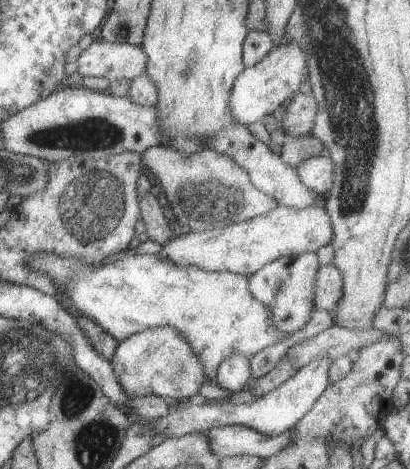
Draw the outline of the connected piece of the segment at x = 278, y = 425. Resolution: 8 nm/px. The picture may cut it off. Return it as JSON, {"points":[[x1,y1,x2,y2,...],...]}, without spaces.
{"points":[[317,359,300,368,287,382,266,395,258,397,250,404,232,405,227,400,211,400,207,404,188,405,167,413,163,418,149,419,155,434,163,434,166,438,179,438,191,433,207,432,209,428,225,425,239,425,253,428,269,438,279,436,294,426,313,408,313,405,329,385,329,368,332,360]]}

